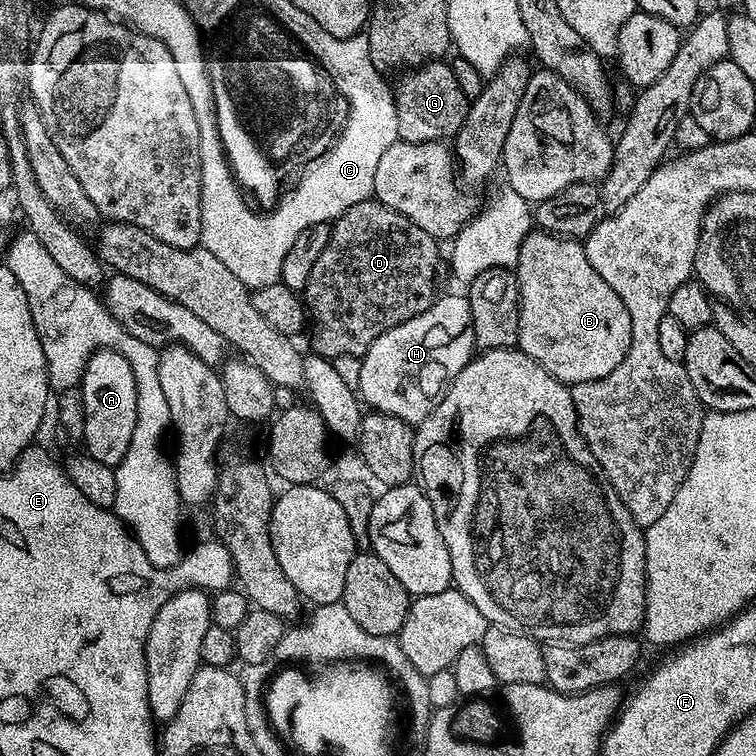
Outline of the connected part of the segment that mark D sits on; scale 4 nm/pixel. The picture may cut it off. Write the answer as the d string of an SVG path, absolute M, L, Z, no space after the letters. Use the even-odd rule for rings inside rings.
M369 198L358 202L358 206L350 206L350 210L346 210L332 224L330 242L326 242L326 250L322 250L322 255L318 258L318 262L314 262L314 270L310 270L310 282L306 282L302 293L304 307L307 315L310 317L310 332L312 328L311 351L315 355L324 356L333 362L339 361L339 356L362 358L366 354L366 350L374 342L374 338L386 334L386 330L390 330L410 318L422 314L438 299L436 283L440 280L440 248L441 245L433 236L426 234L426 230L420 229L419 226L414 226L414 222L410 222L410 218L390 210L390 206L386 206L381 200Z

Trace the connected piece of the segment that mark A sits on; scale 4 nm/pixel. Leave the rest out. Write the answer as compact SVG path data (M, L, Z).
M101 350L94 357L95 362L89 363L84 369L82 377L82 395L84 398L84 438L82 441L87 455L93 456L98 462L113 466L123 465L124 457L128 455L130 446L130 434L134 434L136 425L136 387L134 386L134 374L130 370L128 361L122 358L122 354Z

